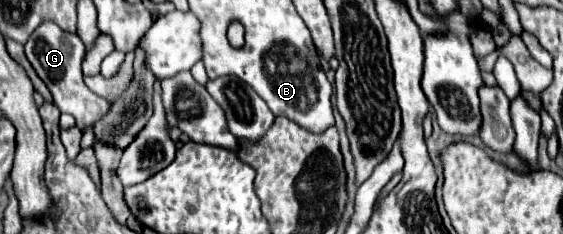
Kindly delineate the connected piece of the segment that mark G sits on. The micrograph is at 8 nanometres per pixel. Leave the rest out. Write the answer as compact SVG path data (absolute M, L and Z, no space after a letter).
M44 20L42 26L38 26L26 42L26 58L30 60L36 74L44 80L44 84L52 92L54 104L60 108L60 112L72 114L76 118L76 126L82 132L86 128L94 128L96 122L110 112L110 102L96 96L82 80L80 64L84 60L84 52L86 52L86 46L80 40L80 36L74 32L62 30L52 20Z

